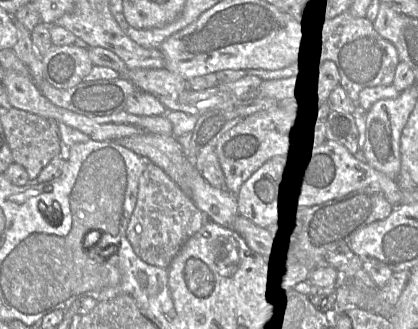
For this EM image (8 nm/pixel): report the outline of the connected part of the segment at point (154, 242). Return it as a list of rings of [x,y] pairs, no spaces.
[[[149,163],[142,173],[126,237],[133,250],[144,262],[168,268],[185,242],[197,233],[206,221],[206,215],[179,188],[179,186],[154,163]]]

